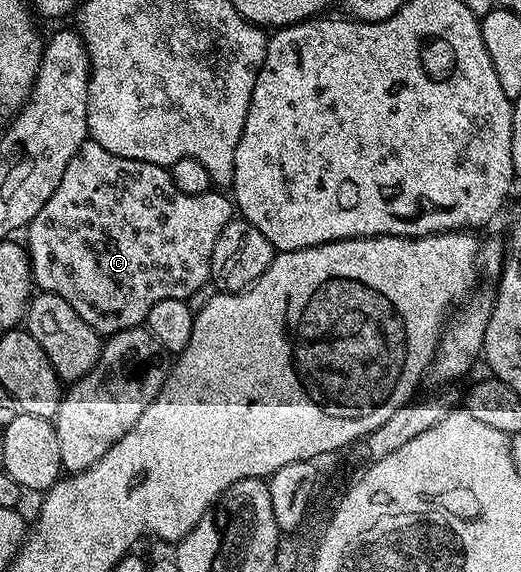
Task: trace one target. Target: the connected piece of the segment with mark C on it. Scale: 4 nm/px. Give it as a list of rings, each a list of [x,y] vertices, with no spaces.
[[[88,142],[73,154],[69,166],[65,166],[61,186],[53,190],[53,198],[37,210],[25,229],[31,278],[39,292],[65,298],[95,332],[109,337],[121,330],[140,327],[157,302],[165,302],[165,298],[190,301],[194,292],[208,287],[213,246],[231,219],[230,195],[219,190],[181,194],[173,186],[171,173],[164,165],[121,158],[109,154],[105,146]]]

